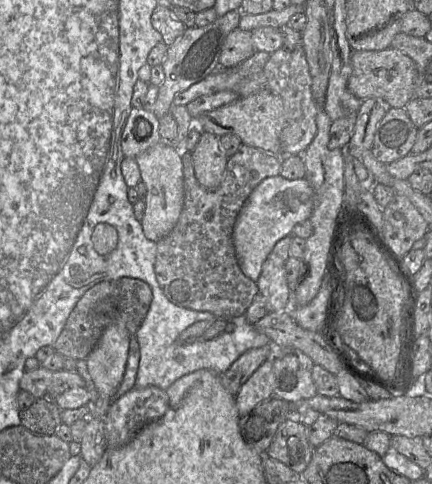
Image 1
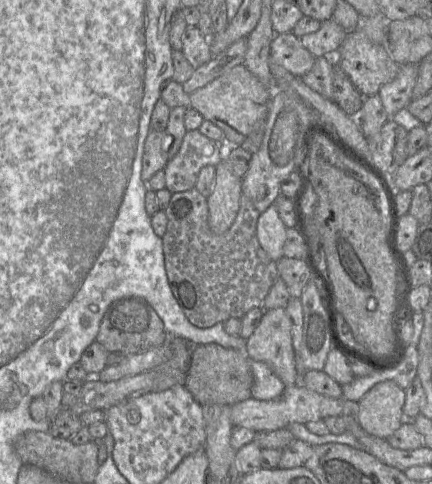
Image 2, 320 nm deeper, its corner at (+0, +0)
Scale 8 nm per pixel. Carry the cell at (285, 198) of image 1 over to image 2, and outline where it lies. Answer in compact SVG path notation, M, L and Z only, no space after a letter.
M274 204L260 213L256 232L261 247L273 261L277 262L283 257L287 227L280 219Z

